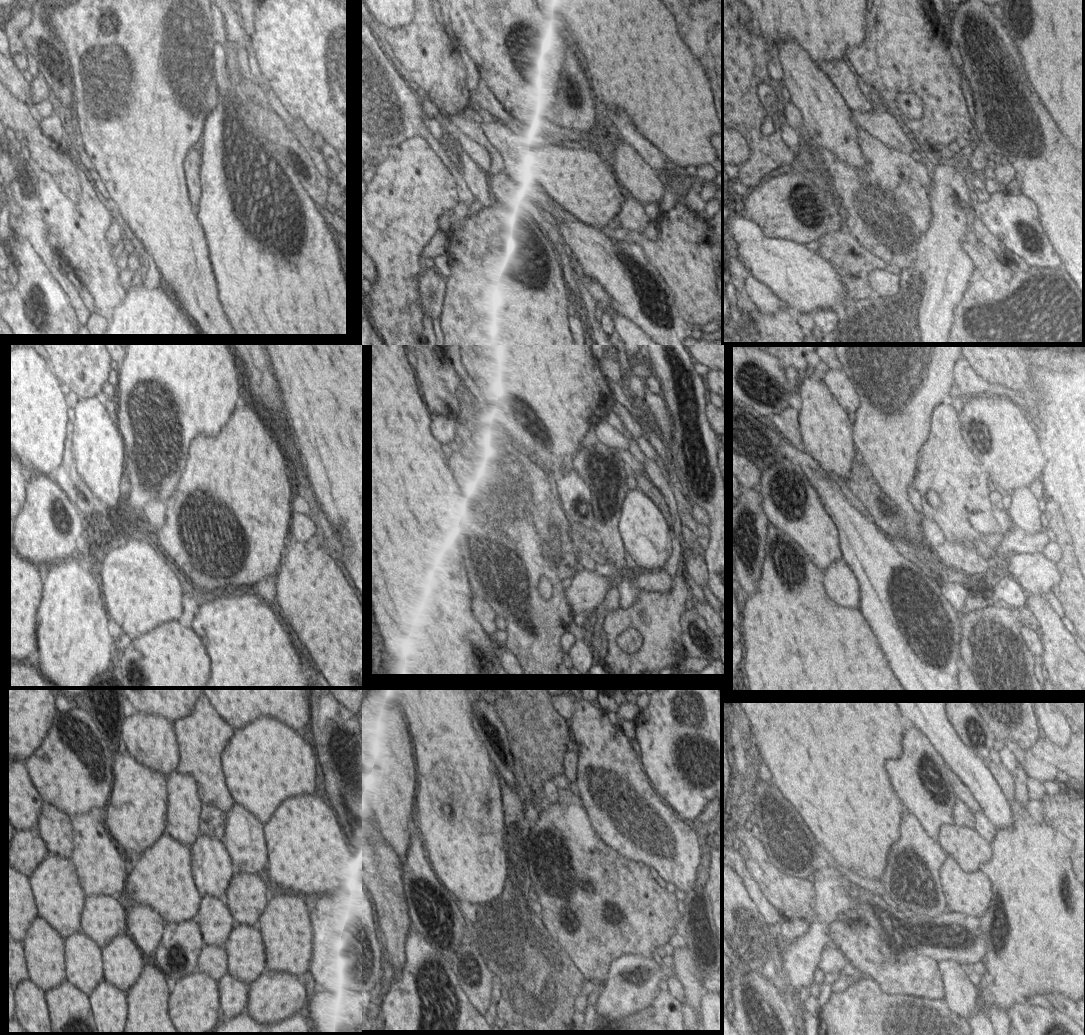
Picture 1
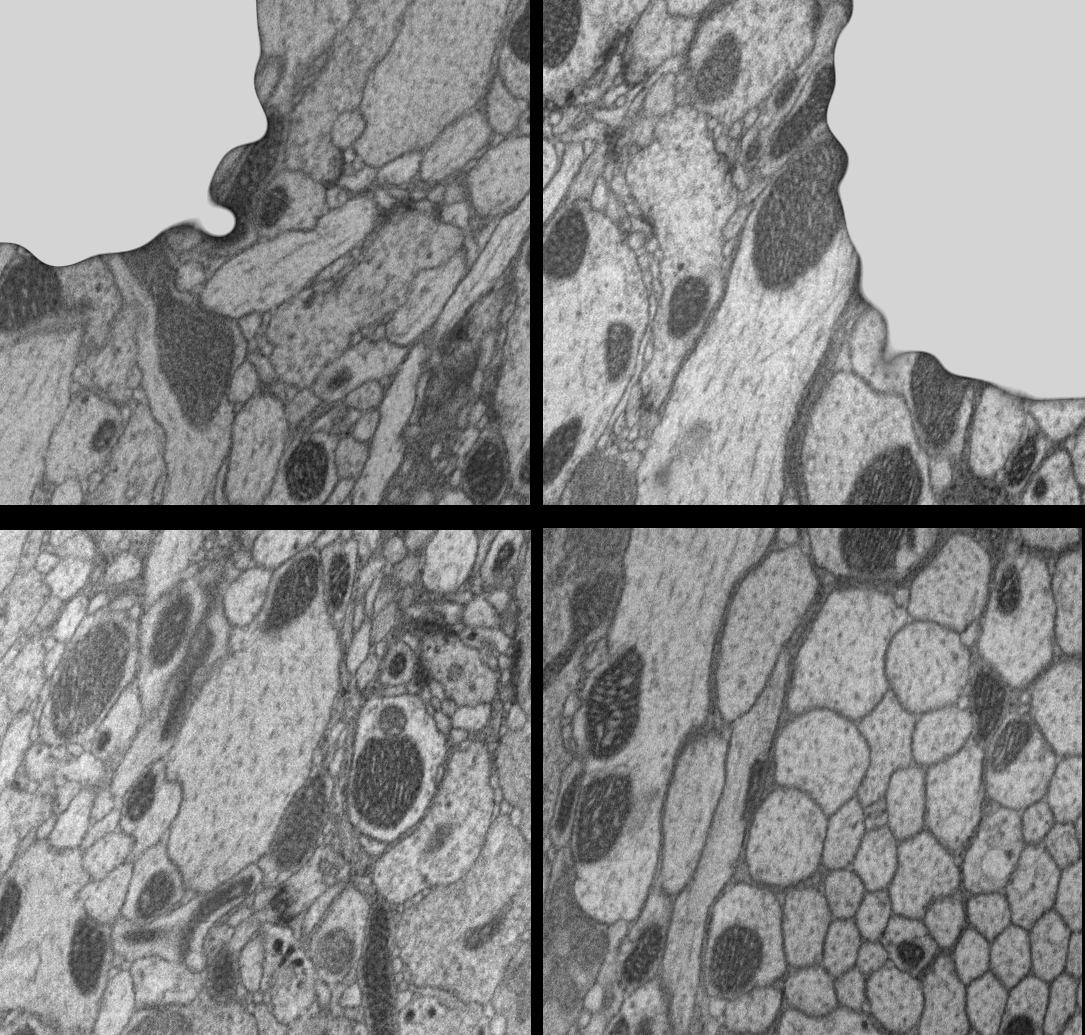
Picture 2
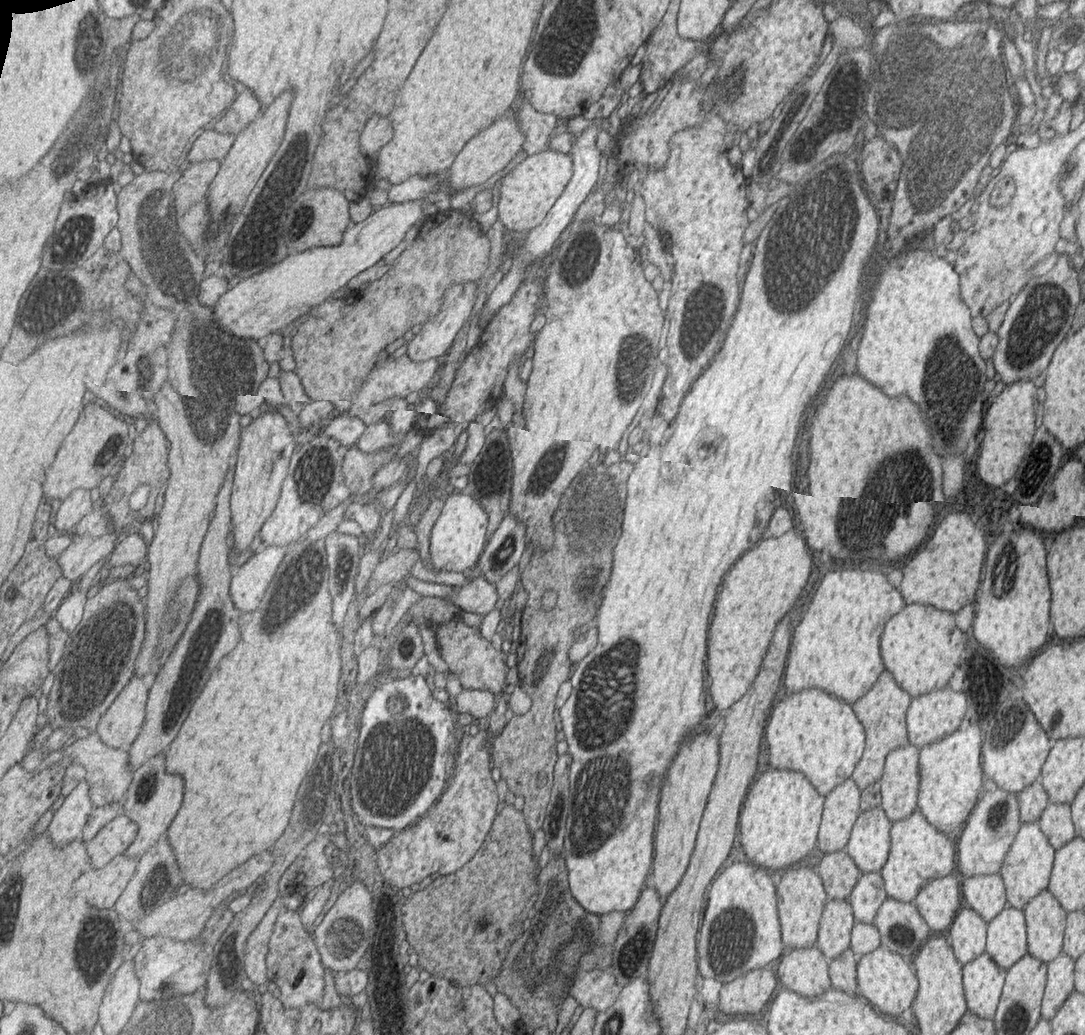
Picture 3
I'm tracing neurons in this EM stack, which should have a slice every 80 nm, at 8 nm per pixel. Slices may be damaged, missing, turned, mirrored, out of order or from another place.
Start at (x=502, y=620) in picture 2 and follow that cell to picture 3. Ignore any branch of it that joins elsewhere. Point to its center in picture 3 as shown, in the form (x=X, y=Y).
(x=478, y=598)

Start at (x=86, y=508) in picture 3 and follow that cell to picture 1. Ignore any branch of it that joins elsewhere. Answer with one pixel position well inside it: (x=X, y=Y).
(x=1025, y=513)

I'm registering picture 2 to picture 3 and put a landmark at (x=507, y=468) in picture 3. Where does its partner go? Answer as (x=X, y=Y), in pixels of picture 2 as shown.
(x=504, y=456)

